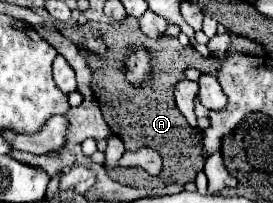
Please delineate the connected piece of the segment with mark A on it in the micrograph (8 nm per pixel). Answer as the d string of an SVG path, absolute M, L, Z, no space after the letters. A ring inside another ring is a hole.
M126 17L122 23L106 23L106 21L88 21L86 25L74 25L60 29L67 38L85 49L86 37L102 37L106 43L106 55L86 53L88 65L92 67L94 79L94 95L102 107L102 115L110 127L110 131L120 137L126 145L126 151L138 151L140 147L152 147L162 157L162 171L158 177L152 177L144 171L144 175L110 175L114 181L132 187L160 187L166 183L188 183L194 181L196 173L204 169L204 157L200 153L202 133L192 129L184 115L178 111L174 101L174 85L184 79L184 71L188 67L196 67L206 71L210 65L210 57L202 57L194 47L182 47L176 37L148 37L140 31L140 21L134 17ZM128 45L144 45L152 53L152 79L142 87L128 85L124 77L124 59Z

